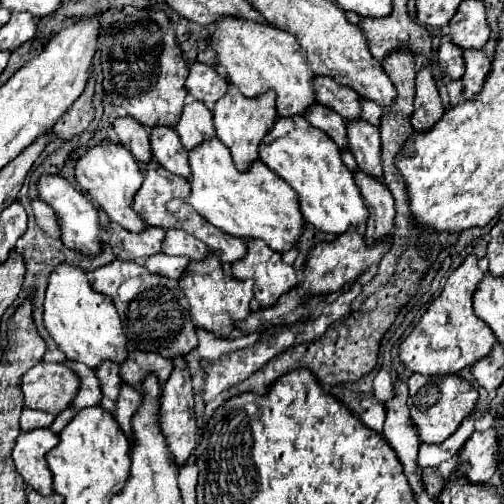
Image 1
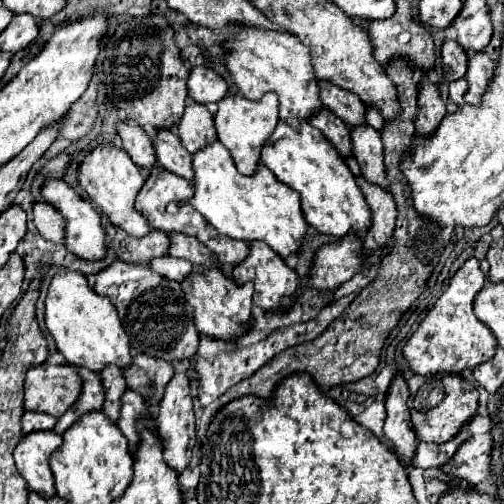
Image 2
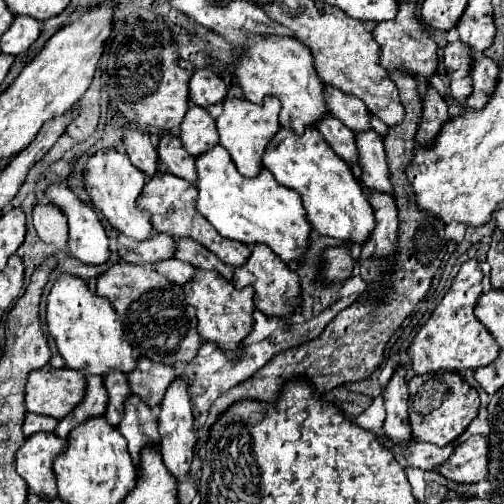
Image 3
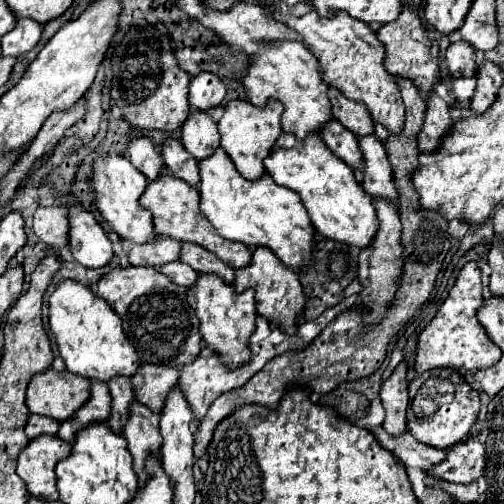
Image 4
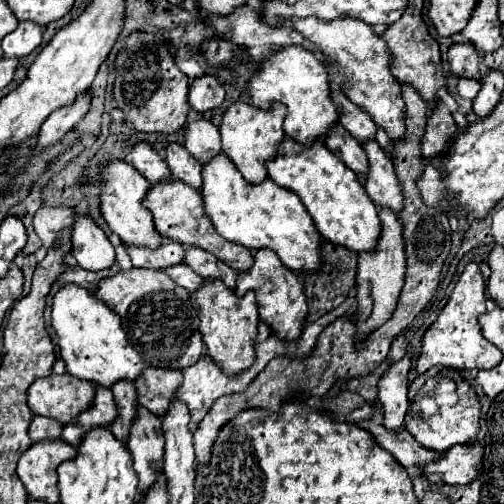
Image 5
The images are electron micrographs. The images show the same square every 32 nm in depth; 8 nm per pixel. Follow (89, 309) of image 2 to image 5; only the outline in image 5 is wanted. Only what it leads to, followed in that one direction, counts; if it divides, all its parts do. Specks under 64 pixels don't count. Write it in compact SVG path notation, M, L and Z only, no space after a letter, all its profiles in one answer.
M64 284L52 298L52 328L58 336L60 356L66 362L66 372L110 388L114 382L126 378L134 380L142 370L142 358L128 346L120 316L112 312L102 300L78 284Z

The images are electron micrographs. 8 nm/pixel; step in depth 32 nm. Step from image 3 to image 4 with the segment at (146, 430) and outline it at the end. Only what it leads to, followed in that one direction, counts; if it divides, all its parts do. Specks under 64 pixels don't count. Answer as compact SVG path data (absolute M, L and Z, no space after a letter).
M138 400L130 402L128 420L122 428L122 436L128 442L128 450L134 458L134 470L140 478L140 484L146 482L146 470L144 470L146 456L152 452L160 456L162 436L158 432L158 420L160 416L152 412L148 406L140 404Z

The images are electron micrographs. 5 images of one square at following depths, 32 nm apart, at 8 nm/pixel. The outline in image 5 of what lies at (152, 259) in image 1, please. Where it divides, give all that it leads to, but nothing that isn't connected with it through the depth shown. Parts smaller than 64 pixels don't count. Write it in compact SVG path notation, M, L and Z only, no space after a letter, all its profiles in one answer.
M174 264L172 268L164 268L162 272L166 272L176 284L184 286L188 292L194 292L202 284L202 278L196 276L196 272L192 272L192 268L188 268L186 264Z

